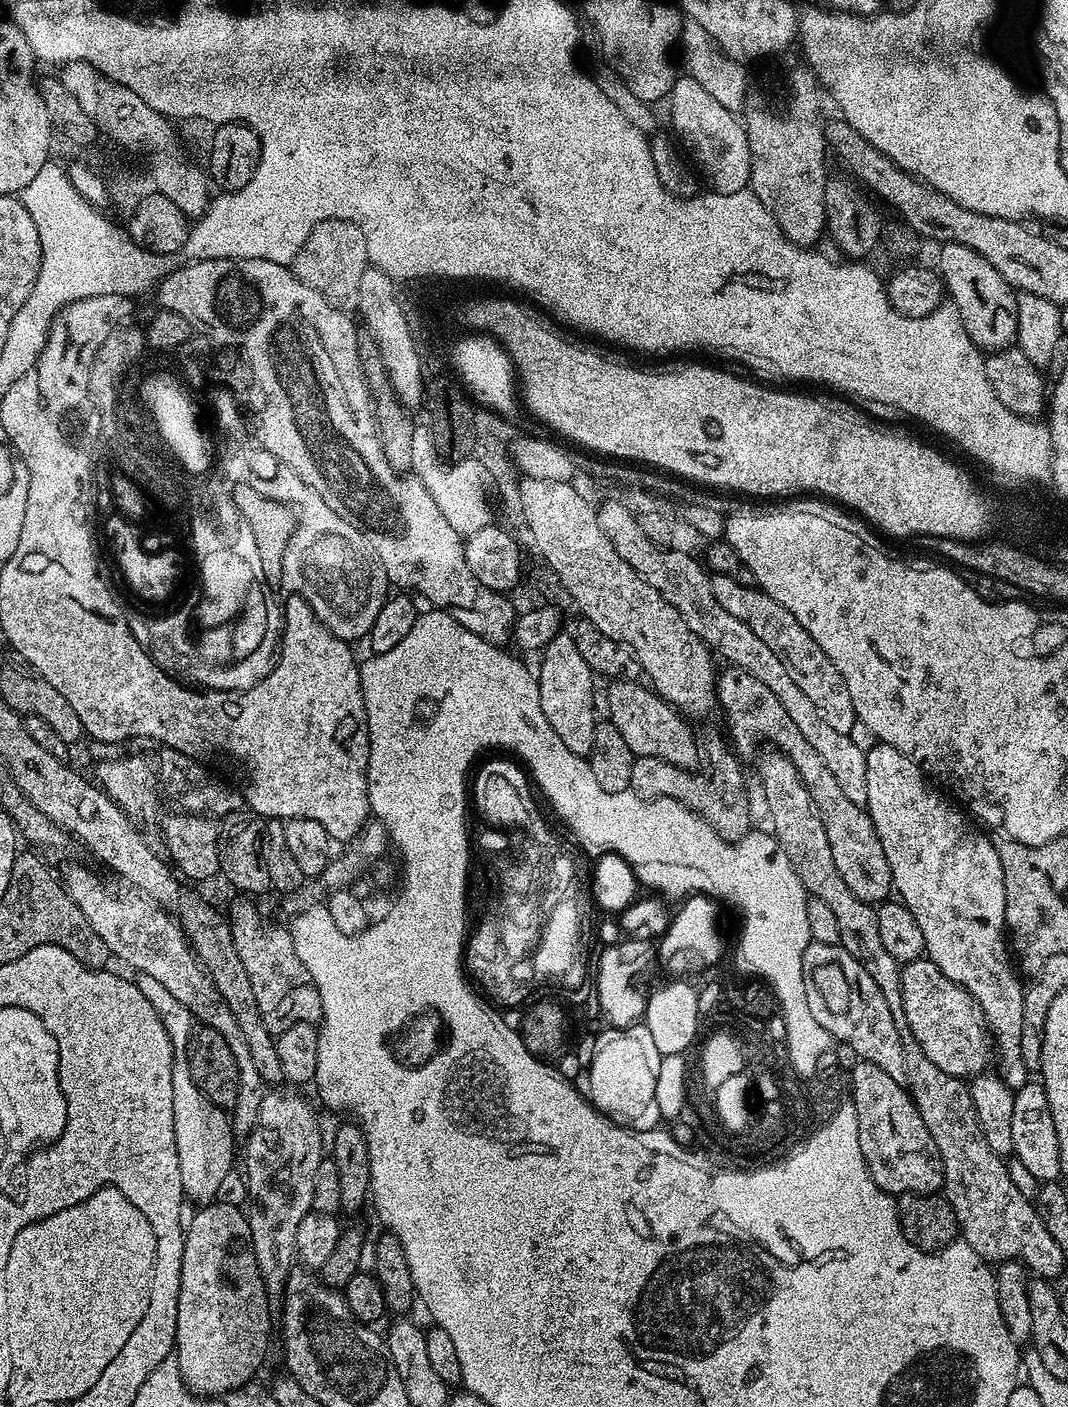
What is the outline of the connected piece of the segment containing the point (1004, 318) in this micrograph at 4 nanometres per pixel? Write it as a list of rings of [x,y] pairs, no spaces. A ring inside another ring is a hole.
[[[940,244],[940,279],[946,289],[950,303],[958,310],[964,334],[971,338],[973,344],[981,350],[999,350],[1009,347],[1016,339],[1018,330],[1018,312],[1016,310],[1017,293],[970,246],[961,244]]]

